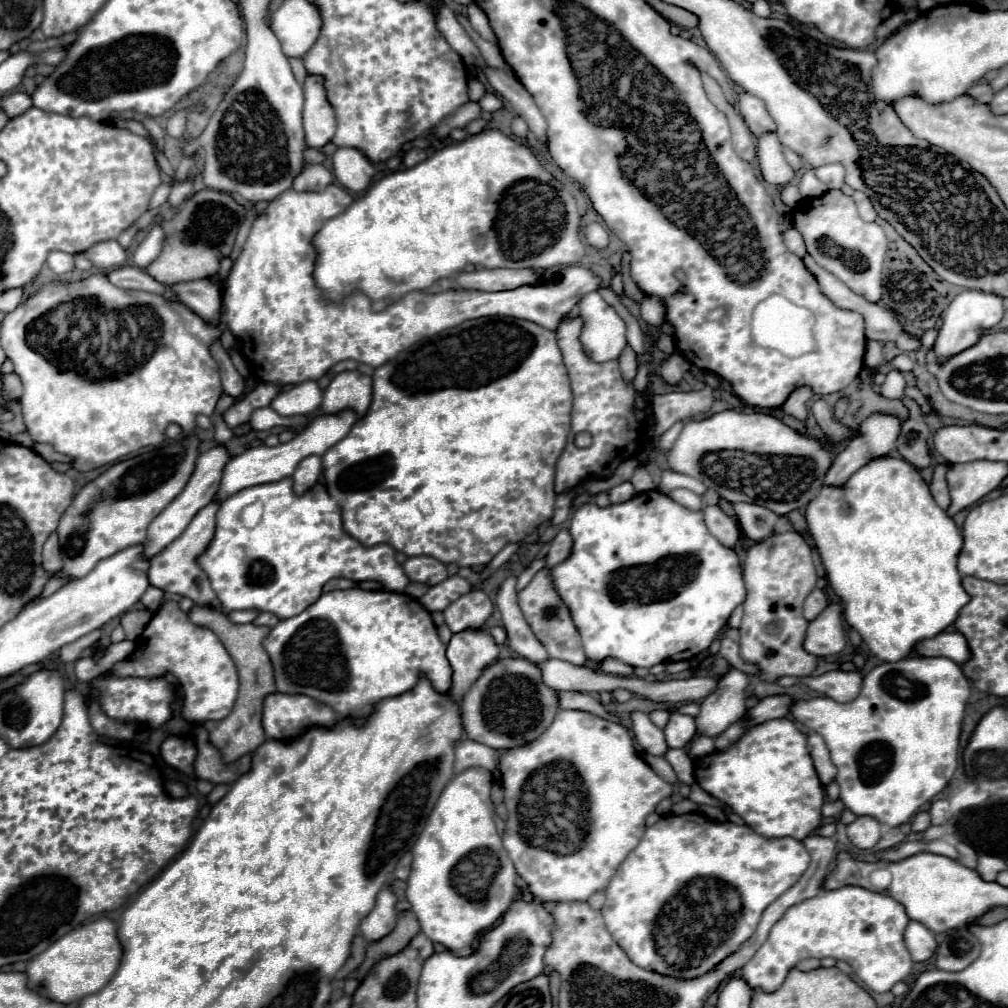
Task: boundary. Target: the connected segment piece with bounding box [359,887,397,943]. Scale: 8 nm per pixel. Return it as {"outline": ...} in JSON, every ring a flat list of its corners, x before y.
{"outline":[[389,887,381,889,375,901,373,911,361,921,359,929,363,933,363,937,371,943,371,941,379,941,385,935,389,935,389,931,393,931,395,921,397,921,397,911,395,911,395,895]]}

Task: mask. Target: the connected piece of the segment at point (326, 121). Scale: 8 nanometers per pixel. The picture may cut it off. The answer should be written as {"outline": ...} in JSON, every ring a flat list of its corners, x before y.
{"outline":[[307,75,303,83,305,109,303,109,303,127,307,145,321,149,335,135,335,111,327,101,325,79,321,75]]}

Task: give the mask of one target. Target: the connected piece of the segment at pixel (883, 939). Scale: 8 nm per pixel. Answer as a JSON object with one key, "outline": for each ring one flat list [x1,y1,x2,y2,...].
{"outline":[[853,885,839,887,835,891,821,891,819,895,793,905,773,925,767,941,741,969,741,975,749,979,751,989,771,993,781,987,785,975,797,965,797,961,809,957,833,957,847,961,867,989,885,993,895,983,907,979,913,969,911,955,903,941,909,921,905,907,889,895]]}

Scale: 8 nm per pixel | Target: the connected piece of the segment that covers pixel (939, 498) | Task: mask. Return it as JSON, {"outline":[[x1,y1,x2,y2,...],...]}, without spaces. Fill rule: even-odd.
{"outline":[[937,465,935,475,933,475,933,481,931,481,931,485,929,485,933,499,937,501,937,505,939,505,941,509,947,509,947,507,951,505,951,497,949,497,947,483,945,483,945,471,947,471,945,465]]}

